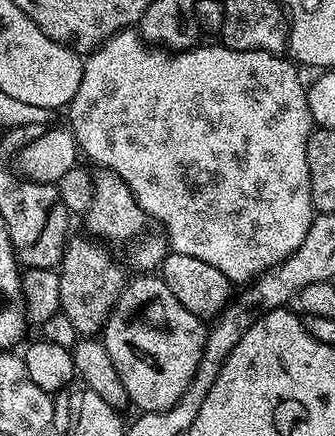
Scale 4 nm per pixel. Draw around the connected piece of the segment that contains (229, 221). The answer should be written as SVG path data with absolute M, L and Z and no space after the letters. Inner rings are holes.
M138 31L118 32L84 59L81 86L65 109L68 120L66 123L75 136L78 151L99 164L97 166L100 169L116 172L126 182L141 210L148 212L166 232L170 251L189 254L189 258L201 258L201 262L217 266L217 270L221 270L221 274L225 274L225 278L229 278L235 286L250 284L256 276L268 272L270 268L276 268L285 258L289 258L289 254L293 254L293 250L297 250L297 246L305 242L305 234L309 234L309 226L317 215L311 201L307 157L307 143L313 131L307 101L308 89L305 81L299 77L300 69L290 59L287 61L282 60L283 58L274 52L224 48L219 42L208 48L196 46L182 52L172 52L148 44Z

